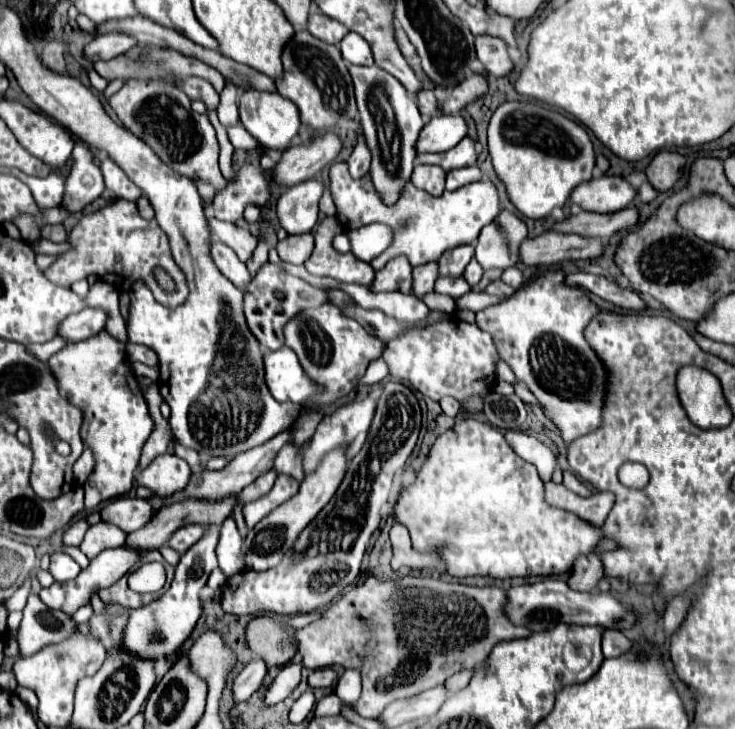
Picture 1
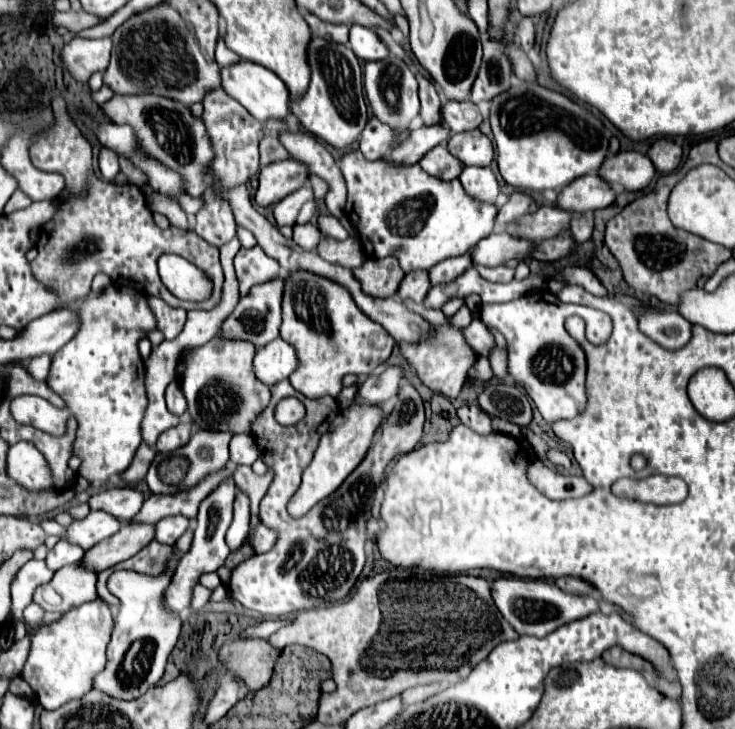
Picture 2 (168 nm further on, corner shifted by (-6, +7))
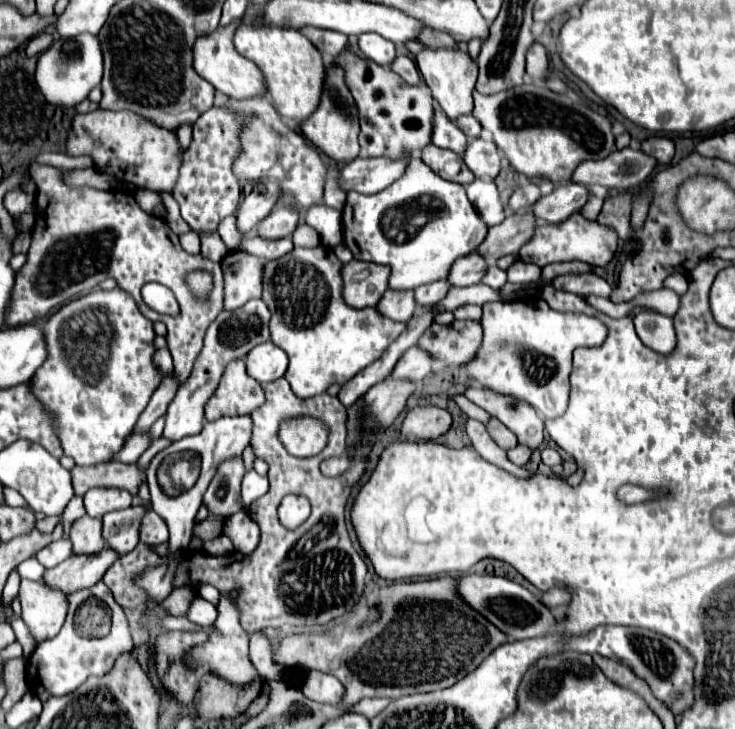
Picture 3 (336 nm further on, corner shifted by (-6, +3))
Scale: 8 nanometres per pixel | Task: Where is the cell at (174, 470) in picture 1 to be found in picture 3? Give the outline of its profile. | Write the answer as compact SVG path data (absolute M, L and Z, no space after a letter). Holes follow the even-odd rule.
M252 299L236 311L222 311L216 317L216 321L206 331L204 347L202 347L202 353L198 357L198 365L194 365L194 373L190 373L190 381L186 381L186 385L180 385L176 397L168 405L168 411L164 415L164 419L166 419L164 437L172 439L172 441L178 441L186 435L194 435L194 433L202 431L204 421L206 421L204 419L204 405L212 397L214 389L218 387L220 377L224 373L224 367L232 359L246 357L246 353L252 347L256 347L260 343L266 343L270 339L268 321L270 321L270 311L268 311L268 307L264 305L262 299Z

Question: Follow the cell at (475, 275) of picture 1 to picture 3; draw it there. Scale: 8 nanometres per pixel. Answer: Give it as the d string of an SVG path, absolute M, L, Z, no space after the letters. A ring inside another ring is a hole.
M490 265L490 267L486 269L486 275L482 277L482 283L490 285L492 289L500 289L500 287L506 283L506 271L502 271L502 269L496 267L496 265Z

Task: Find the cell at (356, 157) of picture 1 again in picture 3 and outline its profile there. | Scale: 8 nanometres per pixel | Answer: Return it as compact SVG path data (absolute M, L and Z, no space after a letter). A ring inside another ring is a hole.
M352 51L336 57L338 65L346 69L346 85L354 93L360 119L360 147L366 157L402 157L402 153L418 153L430 143L434 99L432 93L418 85L406 85L390 67L354 55Z

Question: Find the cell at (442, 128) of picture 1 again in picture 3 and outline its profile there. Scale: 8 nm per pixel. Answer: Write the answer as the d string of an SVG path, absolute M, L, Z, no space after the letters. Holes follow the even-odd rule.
M376 157L376 159L354 159L340 167L338 173L338 185L342 189L358 191L358 193L378 193L392 185L406 169L408 159L392 161L386 157Z

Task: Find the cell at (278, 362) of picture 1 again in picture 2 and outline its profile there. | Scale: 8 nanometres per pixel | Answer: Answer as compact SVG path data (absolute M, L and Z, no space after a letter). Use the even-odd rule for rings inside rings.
M276 339L270 345L264 345L256 351L254 357L254 373L266 385L276 385L290 377L292 371L298 369L298 357L290 343L284 339Z

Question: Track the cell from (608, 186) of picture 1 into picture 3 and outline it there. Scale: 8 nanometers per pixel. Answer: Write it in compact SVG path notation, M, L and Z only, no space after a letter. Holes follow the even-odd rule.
M566 183L554 187L550 195L540 197L534 203L534 217L546 221L546 223L562 223L568 219L572 213L580 211L584 203L588 201L588 189L578 183Z

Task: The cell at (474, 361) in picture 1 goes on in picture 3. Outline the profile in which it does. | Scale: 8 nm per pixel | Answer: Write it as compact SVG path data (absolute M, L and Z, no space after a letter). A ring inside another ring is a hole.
M462 305L462 309L454 309L454 319L480 319L482 307L480 305Z

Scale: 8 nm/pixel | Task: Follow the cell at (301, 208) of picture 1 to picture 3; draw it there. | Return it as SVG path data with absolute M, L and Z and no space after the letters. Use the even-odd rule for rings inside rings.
M276 205L270 215L256 227L258 237L262 239L284 239L294 233L298 227L298 211L290 211L284 205Z

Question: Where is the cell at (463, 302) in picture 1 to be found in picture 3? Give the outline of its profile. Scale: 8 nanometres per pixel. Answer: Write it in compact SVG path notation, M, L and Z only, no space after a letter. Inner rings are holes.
M590 195L588 201L586 201L586 205L584 205L584 209L582 209L582 215L588 217L588 219L596 219L596 215L602 209L602 203L604 203L604 199L600 199L596 195Z

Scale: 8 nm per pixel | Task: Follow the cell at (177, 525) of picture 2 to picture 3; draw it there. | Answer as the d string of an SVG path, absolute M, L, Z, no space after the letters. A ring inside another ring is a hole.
M152 509L146 511L146 517L142 517L142 529L140 529L140 543L146 545L160 545L168 541L168 525L158 513Z

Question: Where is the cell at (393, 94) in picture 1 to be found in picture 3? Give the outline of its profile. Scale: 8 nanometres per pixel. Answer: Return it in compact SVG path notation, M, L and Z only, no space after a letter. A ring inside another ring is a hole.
M398 55L396 61L392 63L392 71L398 73L410 85L418 85L420 83L420 71L418 71L414 59L408 57L408 55Z

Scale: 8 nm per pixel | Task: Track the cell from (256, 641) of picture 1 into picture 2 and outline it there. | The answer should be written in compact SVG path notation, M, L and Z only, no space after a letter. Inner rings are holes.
M238 637L224 643L220 649L220 661L228 671L236 673L250 691L258 691L270 681L278 657L280 649L274 649L268 641L254 637Z

